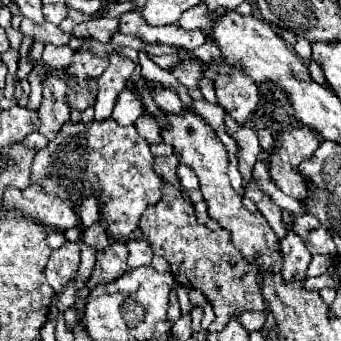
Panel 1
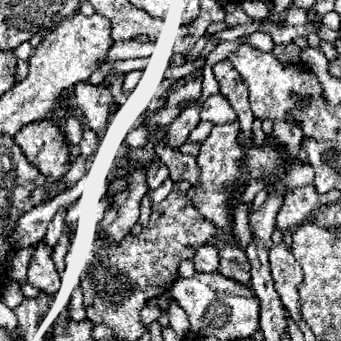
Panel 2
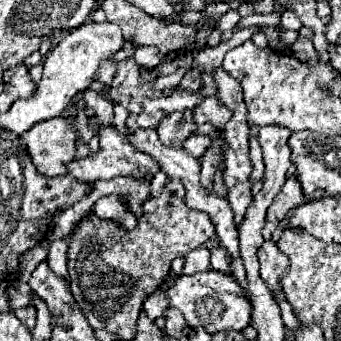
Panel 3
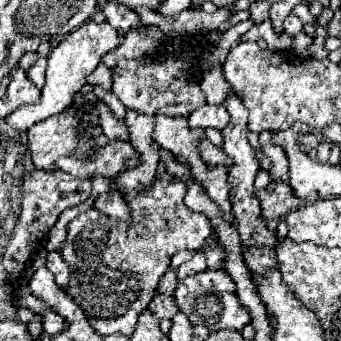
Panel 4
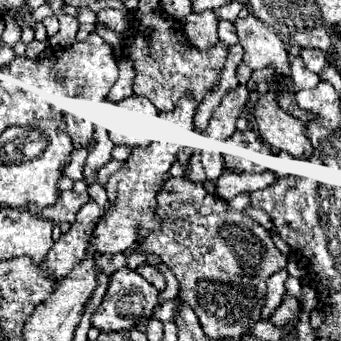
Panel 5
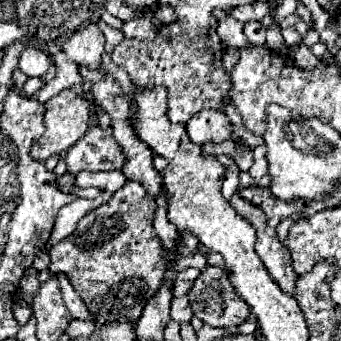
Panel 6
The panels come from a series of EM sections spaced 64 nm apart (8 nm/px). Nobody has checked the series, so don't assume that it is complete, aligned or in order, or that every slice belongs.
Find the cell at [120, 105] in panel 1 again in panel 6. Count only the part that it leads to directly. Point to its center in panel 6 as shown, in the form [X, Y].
[211, 127]

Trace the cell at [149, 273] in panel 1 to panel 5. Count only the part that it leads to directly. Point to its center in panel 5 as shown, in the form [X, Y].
[129, 296]

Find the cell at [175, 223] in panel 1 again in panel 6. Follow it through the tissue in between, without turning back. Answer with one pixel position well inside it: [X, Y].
[115, 261]

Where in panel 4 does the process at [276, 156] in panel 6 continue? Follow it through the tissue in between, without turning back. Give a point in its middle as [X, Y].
[320, 161]

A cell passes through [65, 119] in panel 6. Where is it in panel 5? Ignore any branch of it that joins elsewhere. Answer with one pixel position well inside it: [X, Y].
[283, 133]

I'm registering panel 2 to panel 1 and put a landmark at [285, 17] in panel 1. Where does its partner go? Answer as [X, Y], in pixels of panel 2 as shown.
[44, 12]

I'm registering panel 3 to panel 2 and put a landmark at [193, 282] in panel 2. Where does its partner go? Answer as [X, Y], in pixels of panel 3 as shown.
[186, 279]

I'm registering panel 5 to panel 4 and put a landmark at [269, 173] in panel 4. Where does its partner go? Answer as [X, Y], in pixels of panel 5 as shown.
[69, 179]

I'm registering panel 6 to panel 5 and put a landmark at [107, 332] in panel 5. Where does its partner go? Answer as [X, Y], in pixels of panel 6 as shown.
[232, 330]

